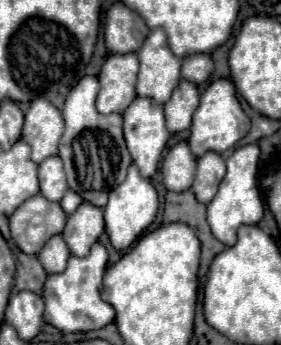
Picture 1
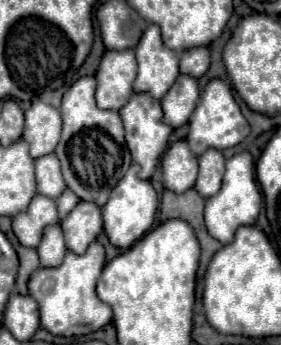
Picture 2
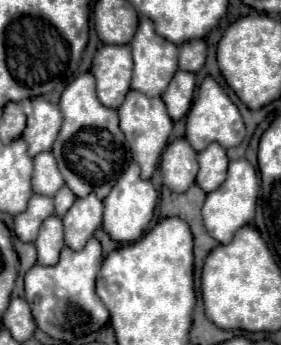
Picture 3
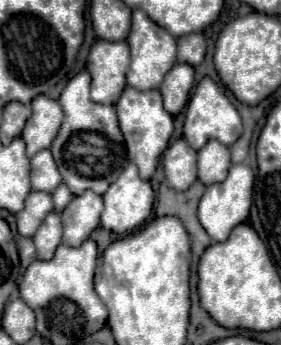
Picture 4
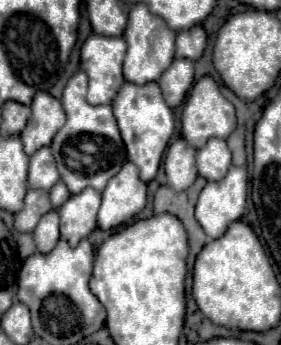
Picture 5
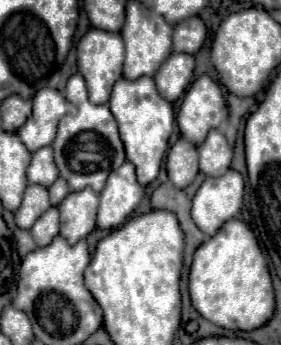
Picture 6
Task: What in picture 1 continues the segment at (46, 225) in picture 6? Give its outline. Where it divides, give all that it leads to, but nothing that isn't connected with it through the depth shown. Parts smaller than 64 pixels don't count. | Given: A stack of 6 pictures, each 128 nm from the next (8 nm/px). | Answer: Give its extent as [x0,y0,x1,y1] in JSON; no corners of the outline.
[38,234,70,274]

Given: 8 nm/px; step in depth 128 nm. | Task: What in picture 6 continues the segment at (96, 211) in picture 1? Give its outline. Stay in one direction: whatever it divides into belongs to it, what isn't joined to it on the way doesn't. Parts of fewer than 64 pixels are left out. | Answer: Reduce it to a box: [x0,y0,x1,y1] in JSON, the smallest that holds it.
[60,188,98,244]

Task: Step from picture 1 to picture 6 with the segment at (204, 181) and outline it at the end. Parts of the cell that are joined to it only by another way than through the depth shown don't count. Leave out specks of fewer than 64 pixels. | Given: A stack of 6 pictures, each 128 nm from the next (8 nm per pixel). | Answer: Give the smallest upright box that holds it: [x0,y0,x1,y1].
[198,130,232,176]

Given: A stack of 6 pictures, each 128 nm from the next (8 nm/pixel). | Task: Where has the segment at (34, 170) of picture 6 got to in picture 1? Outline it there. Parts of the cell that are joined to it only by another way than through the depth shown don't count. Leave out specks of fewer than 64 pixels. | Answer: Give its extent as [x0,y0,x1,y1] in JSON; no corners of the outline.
[38,156,68,202]

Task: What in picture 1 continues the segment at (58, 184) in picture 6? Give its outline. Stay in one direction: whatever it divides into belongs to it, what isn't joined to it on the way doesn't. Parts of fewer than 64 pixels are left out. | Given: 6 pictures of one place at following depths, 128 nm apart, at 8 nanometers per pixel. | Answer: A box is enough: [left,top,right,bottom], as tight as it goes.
[60,190,82,214]

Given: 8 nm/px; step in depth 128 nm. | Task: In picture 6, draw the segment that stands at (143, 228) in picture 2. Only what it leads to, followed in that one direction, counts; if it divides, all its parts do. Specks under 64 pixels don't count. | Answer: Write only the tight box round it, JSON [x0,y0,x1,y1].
[96,162,144,230]

